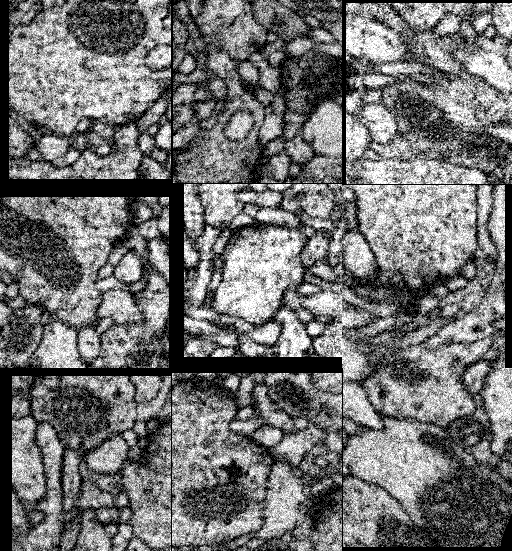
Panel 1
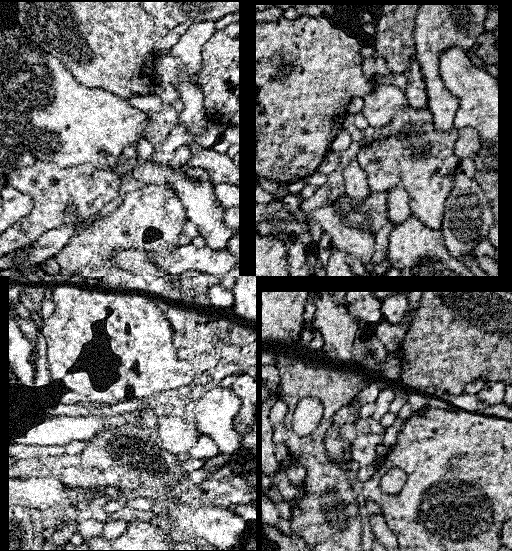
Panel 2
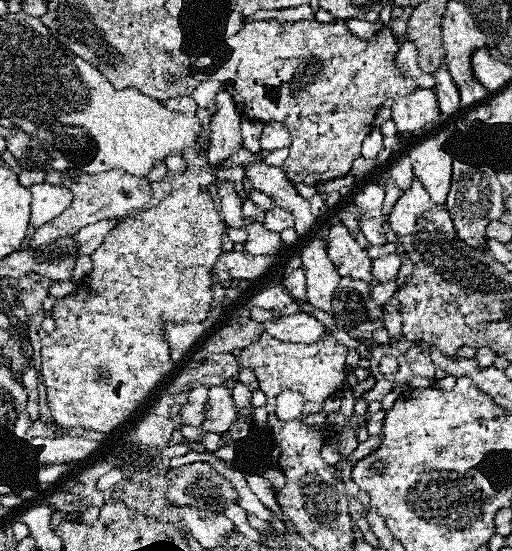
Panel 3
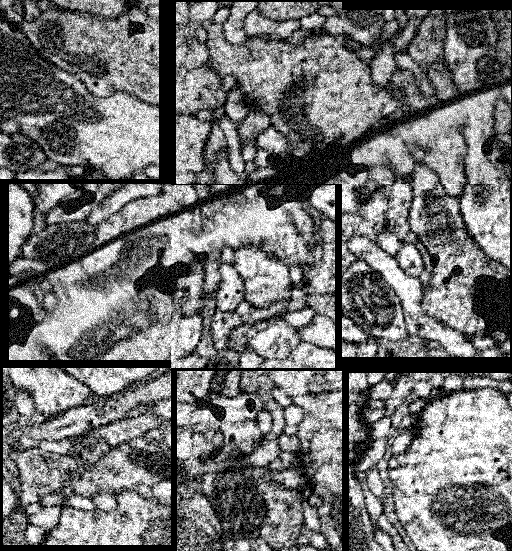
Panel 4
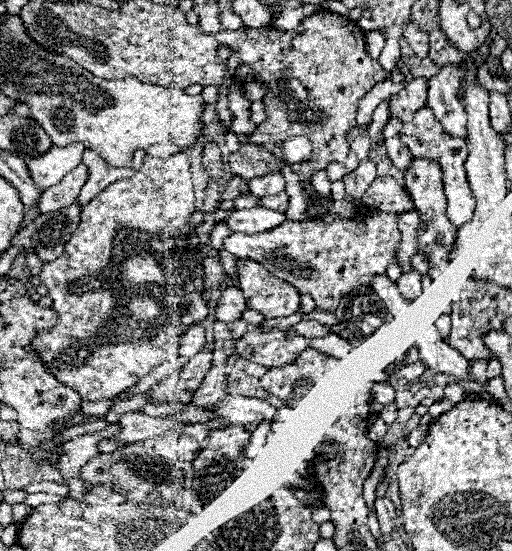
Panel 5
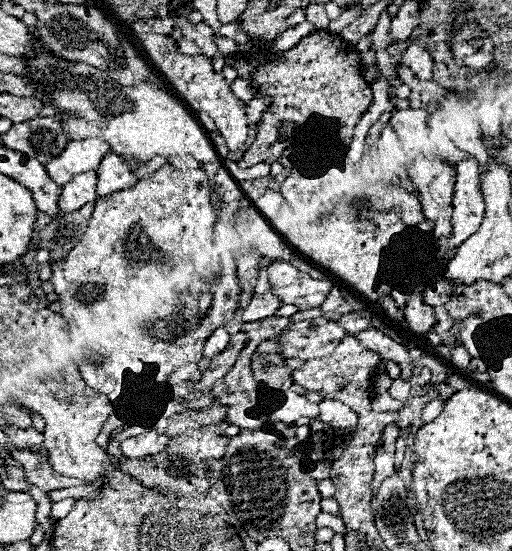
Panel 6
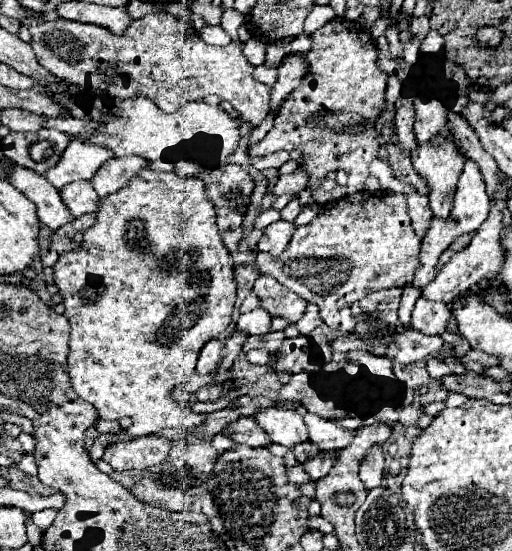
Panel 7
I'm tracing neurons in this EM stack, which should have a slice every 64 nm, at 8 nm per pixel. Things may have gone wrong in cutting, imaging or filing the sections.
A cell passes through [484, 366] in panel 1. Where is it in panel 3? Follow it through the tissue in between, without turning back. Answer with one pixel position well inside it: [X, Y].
[50, 200]

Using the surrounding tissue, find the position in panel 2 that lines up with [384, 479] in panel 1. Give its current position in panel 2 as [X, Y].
[85, 94]

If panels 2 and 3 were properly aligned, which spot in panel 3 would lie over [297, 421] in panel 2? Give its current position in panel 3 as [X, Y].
[274, 408]

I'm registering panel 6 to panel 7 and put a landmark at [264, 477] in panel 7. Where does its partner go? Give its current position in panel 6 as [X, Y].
[281, 463]

